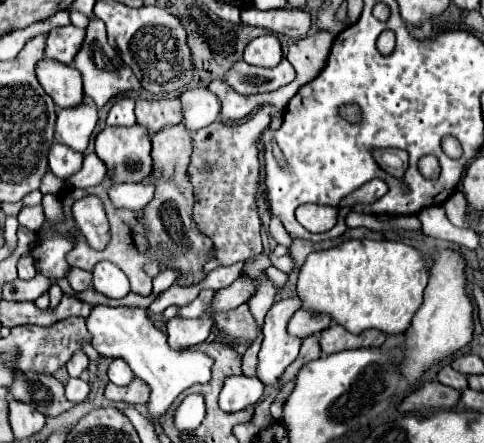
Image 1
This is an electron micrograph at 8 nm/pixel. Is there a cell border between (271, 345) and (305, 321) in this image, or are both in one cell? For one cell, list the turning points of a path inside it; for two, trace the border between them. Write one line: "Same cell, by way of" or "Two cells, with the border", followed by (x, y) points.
Two cells, with the border (302, 308), (294, 312), (287, 329), (292, 336), (303, 339)

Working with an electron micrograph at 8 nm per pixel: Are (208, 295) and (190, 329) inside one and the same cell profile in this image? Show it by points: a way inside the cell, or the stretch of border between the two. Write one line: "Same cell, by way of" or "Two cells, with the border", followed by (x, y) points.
Two cells, with the border (177, 317), (185, 319), (198, 319), (202, 318), (204, 314), (210, 312)

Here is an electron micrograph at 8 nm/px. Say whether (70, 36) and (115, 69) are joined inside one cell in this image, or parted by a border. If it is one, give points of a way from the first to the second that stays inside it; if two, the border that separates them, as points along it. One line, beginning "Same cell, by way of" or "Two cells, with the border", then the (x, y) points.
Two cells, with the border (72, 64), (74, 56), (76, 56), (78, 50), (80, 50), (81, 48), (82, 42), (84, 41), (85, 29)

